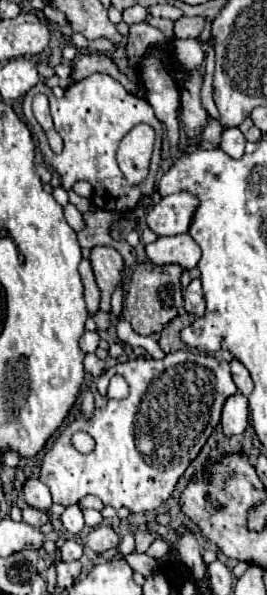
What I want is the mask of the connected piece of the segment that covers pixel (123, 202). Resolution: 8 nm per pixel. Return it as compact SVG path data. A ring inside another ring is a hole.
M96 73L90 75L88 79L82 81L74 81L60 99L56 99L52 95L52 89L46 87L42 81L32 87L32 91L26 93L24 97L24 115L28 119L28 123L32 125L32 131L38 137L38 149L44 157L44 163L48 167L52 167L60 179L62 179L62 187L70 189L76 181L88 181L94 189L92 193L92 203L102 209L102 211L116 211L116 213L126 213L134 207L138 207L138 203L152 195L156 189L156 177L162 165L162 123L156 119L150 103L142 97L136 97L132 93L128 93L116 79L112 79L110 75L104 73ZM36 93L44 93L50 101L50 111L52 111L52 119L54 119L54 127L60 133L62 141L64 141L64 149L62 153L52 153L46 135L42 131L42 127L38 125L38 121L32 115L32 99ZM138 123L148 123L154 131L156 131L156 151L152 153L152 161L150 161L150 175L142 185L128 185L128 181L124 179L118 161L116 161L116 151L118 151L118 143L122 141L122 137L136 127Z

